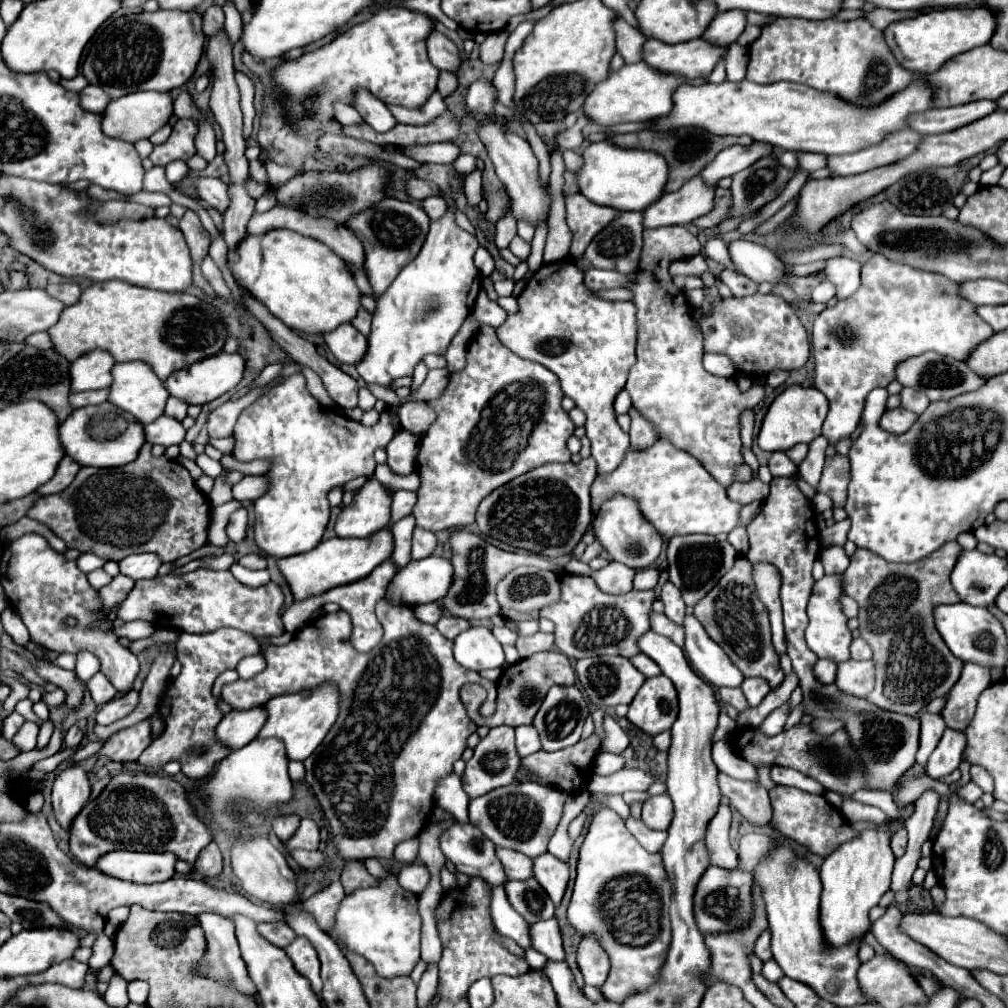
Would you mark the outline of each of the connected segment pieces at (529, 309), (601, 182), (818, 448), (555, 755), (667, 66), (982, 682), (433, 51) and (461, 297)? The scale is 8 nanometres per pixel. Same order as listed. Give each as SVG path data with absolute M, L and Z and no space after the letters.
M563 258L551 264L543 264L527 282L525 290L517 296L519 310L517 314L509 314L507 320L497 328L499 340L517 356L525 360L533 360L543 364L553 374L559 376L561 388L565 396L575 400L577 408L581 408L587 416L587 438L591 440L591 456L597 460L597 470L611 472L615 470L627 450L629 450L629 434L623 432L615 420L613 400L619 390L625 388L627 374L631 366L637 362L635 342L637 342L637 322L635 322L635 304L633 302L613 302L605 298L597 298L583 282L583 272L573 264L571 258Z
M609 140L593 142L583 150L585 166L577 174L577 184L581 194L585 194L591 202L625 210L639 210L643 212L647 206L657 202L663 196L663 188L669 178L669 166L659 152L651 150L635 150L635 148L621 148Z
M825 436L815 438L809 444L809 454L807 458L798 467L800 477L811 484L813 488L817 488L817 482L821 478L821 470L823 470L823 460L825 460L825 448L829 446Z
M589 736L587 740L557 752L539 750L537 754L523 758L521 764L525 766L525 770L541 774L543 786L555 786L565 792L577 792L585 784L585 768L589 770L593 766L593 750L597 750L599 746L601 744L597 736Z
M651 38L645 42L643 52L645 62L661 72L681 74L685 78L707 78L715 64L725 58L727 46L715 46L703 38L681 44L665 44Z
M965 662L961 678L949 692L949 700L941 712L947 726L953 730L965 730L975 714L975 704L979 694L991 684L989 668L975 662Z
M433 32L427 40L427 50L429 50L429 60L433 62L433 66L437 66L439 70L445 70L445 72L459 74L461 52L449 38L445 38L439 32Z
M449 206L439 220L431 222L431 230L427 234L425 246L421 248L421 254L399 272L389 290L377 300L371 334L367 338L369 348L365 356L357 362L357 372L367 384L379 384L389 388L393 380L401 376L411 376L417 362L425 354L445 354L451 338L459 332L461 324L471 314L477 294L481 290L481 272L473 264L473 254L477 246L477 238L455 224L455 208Z

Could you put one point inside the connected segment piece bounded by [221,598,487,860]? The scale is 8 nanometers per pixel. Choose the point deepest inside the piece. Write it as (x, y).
(374, 776)

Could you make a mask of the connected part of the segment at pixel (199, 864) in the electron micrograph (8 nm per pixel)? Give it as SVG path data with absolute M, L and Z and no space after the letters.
M211 842L205 850L201 850L197 862L195 862L195 872L199 872L201 876L217 876L223 870L223 856L219 852L219 846L215 842Z

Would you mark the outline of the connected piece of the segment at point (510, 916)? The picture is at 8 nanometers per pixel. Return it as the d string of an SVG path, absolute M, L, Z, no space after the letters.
M489 886L491 892L491 904L489 912L493 918L493 926L501 936L513 938L521 948L531 946L531 936L529 936L529 924L513 910L513 906L507 900L507 894L503 886Z

